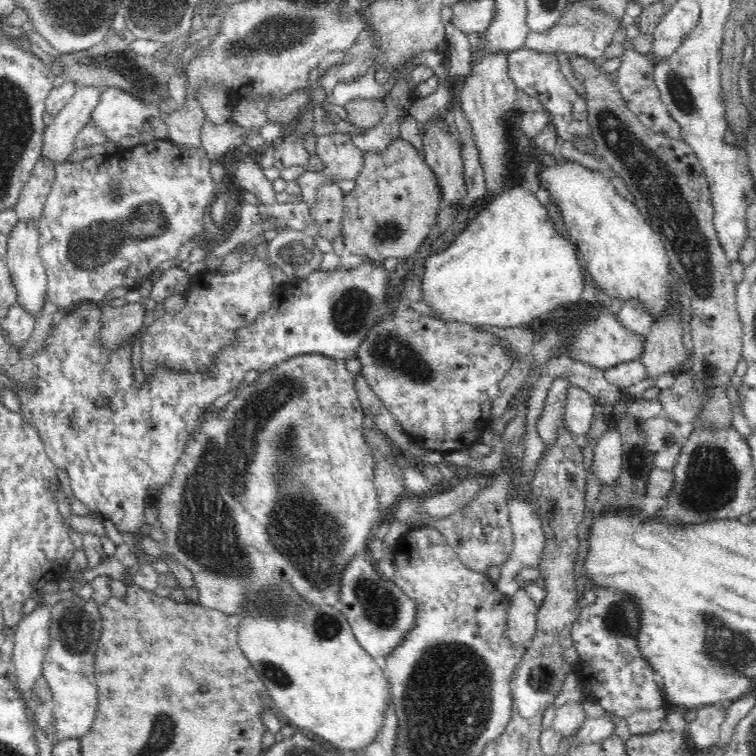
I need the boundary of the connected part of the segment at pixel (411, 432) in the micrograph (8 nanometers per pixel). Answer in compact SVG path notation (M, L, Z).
M402 303L392 308L390 316L370 328L358 346L356 358L363 365L361 375L411 440L424 449L443 453L463 450L480 442L481 432L491 420L490 406L498 394L500 381L513 368L509 350L505 340L489 332L468 323L419 314Z

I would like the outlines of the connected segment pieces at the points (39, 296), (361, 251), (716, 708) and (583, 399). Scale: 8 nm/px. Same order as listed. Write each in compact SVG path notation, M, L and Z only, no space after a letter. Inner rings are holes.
M19 220L16 229L12 230L8 238L5 260L17 292L17 304L20 304L24 310L28 310L36 318L40 314L40 310L44 308L48 294L47 274L39 255L39 227Z
M400 138L392 140L390 147L381 154L364 153L364 169L354 178L356 186L352 192L344 193L343 238L346 250L357 256L366 256L370 262L397 258L399 260L418 252L429 240L438 222L441 190L425 156L421 156L412 143Z
M722 703L712 704L706 707L698 707L693 710L696 712L696 720L690 722L686 728L688 738L698 746L714 747L721 736L721 726L726 719L726 707Z
M572 385L567 392L563 419L572 438L587 436L594 420L595 400L583 389Z

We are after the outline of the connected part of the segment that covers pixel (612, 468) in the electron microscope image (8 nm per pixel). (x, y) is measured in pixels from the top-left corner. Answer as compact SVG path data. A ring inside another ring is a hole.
M613 422L598 440L594 450L591 470L603 488L614 486L622 472L622 441Z

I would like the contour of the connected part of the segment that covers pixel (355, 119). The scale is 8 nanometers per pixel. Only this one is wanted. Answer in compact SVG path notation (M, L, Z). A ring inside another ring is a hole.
M378 99L352 100L344 108L348 113L347 122L354 125L354 127L366 129L367 132L376 127L387 112L384 101Z

